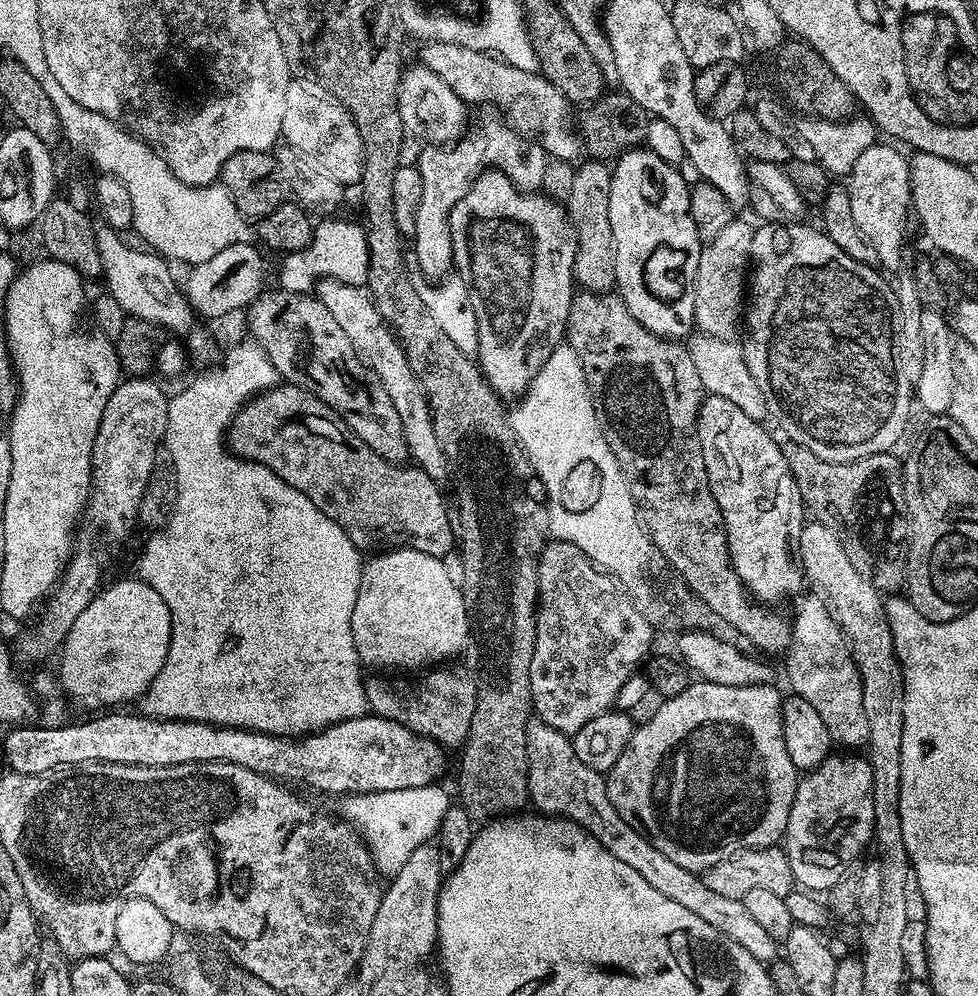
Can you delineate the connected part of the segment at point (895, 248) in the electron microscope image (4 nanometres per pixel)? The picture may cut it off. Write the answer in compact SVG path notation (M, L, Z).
M878 142L872 145L852 166L849 175L848 193L851 198L851 216L869 243L875 246L883 265L896 266L901 263L901 244L904 240L906 216L910 214L911 184L909 161L894 147Z

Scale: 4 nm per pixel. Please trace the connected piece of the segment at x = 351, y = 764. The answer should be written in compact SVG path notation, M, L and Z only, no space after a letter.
M112 710L107 714L96 714L93 720L84 720L81 724L61 723L59 726L39 726L40 728L22 728L26 726L16 726L20 728L12 728L4 736L4 756L8 759L8 768L14 772L22 774L42 774L46 770L54 770L62 768L70 764L101 764L102 762L110 762L111 764L137 764L138 766L174 766L175 764L201 764L202 762L230 762L238 766L246 766L246 770L254 770L261 772L269 778L284 778L289 772L294 779L300 780L305 776L306 779L312 780L316 776L316 784L320 788L332 787L339 794L359 794L362 792L385 792L386 790L406 790L407 788L417 788L418 786L426 786L427 784L435 784L441 778L444 772L444 756L445 749L439 744L435 744L430 738L419 736L417 732L412 732L406 726L402 726L393 720L387 720L375 714L365 714L358 718L344 720L335 726L329 726L319 729L315 734L305 735L303 738L289 738L287 736L272 736L269 732L251 732L248 728L223 728L221 724L207 724L206 722L198 722L197 720L161 720L159 716L146 716L137 714L137 716L127 716L124 710Z

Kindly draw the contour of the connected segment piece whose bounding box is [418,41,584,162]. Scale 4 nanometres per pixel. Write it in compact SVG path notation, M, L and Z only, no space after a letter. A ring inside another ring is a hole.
M427 41L420 47L419 63L445 80L467 105L494 104L499 111L512 110L512 118L520 128L542 132L542 144L553 159L570 162L583 155L583 141L576 133L574 116L572 120L571 101L543 73L519 70L481 49L456 43Z

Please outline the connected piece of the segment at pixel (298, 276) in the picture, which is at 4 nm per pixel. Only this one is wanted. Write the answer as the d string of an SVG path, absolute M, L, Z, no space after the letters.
M324 220L315 225L312 230L312 241L297 252L289 252L280 264L281 289L289 292L309 293L315 284L321 280L338 280L344 284L362 286L367 283L368 267L371 266L371 255L368 253L368 235L363 223L355 224L352 220Z

